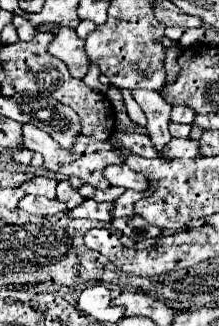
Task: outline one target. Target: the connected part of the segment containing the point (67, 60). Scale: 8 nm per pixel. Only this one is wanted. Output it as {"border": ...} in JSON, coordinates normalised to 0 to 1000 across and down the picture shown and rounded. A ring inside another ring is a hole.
{"border":[[[205,77],[187,83],[196,95],[205,89],[233,89],[251,95],[251,120],[233,126],[224,138],[224,163],[251,169],[260,181],[279,181],[315,224],[352,242],[379,242],[406,218],[406,181],[397,181],[397,163],[388,163],[388,132],[352,113],[342,89],[306,89],[306,83],[260,83],[260,77]]]}

